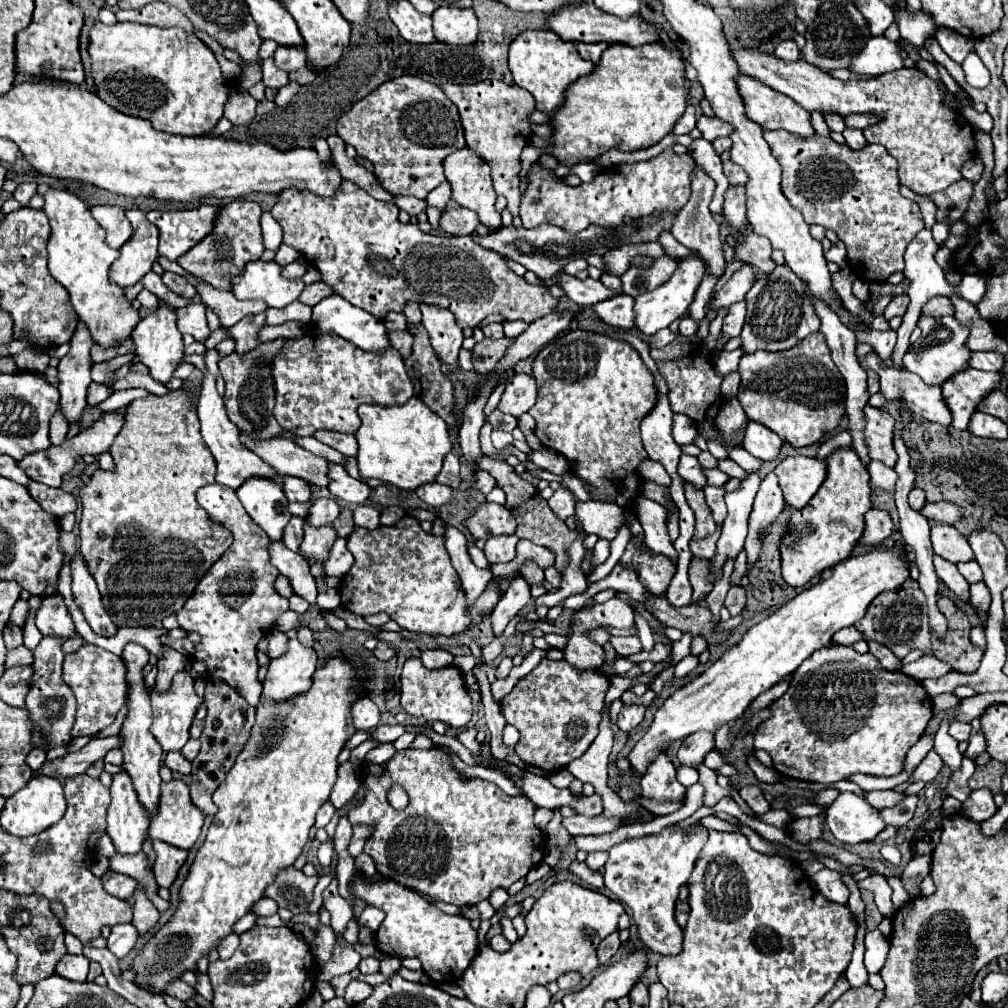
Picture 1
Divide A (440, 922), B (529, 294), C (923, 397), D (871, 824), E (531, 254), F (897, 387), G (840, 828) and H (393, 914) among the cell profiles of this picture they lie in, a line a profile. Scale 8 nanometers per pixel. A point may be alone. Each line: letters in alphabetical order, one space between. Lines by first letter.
A H
B
C F
D G
E

